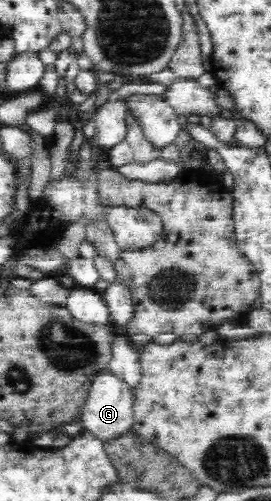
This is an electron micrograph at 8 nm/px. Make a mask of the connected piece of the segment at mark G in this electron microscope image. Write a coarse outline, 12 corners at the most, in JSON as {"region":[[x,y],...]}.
{"region":[[112,373],[93,379],[81,419],[103,444],[134,426],[132,392]]}

